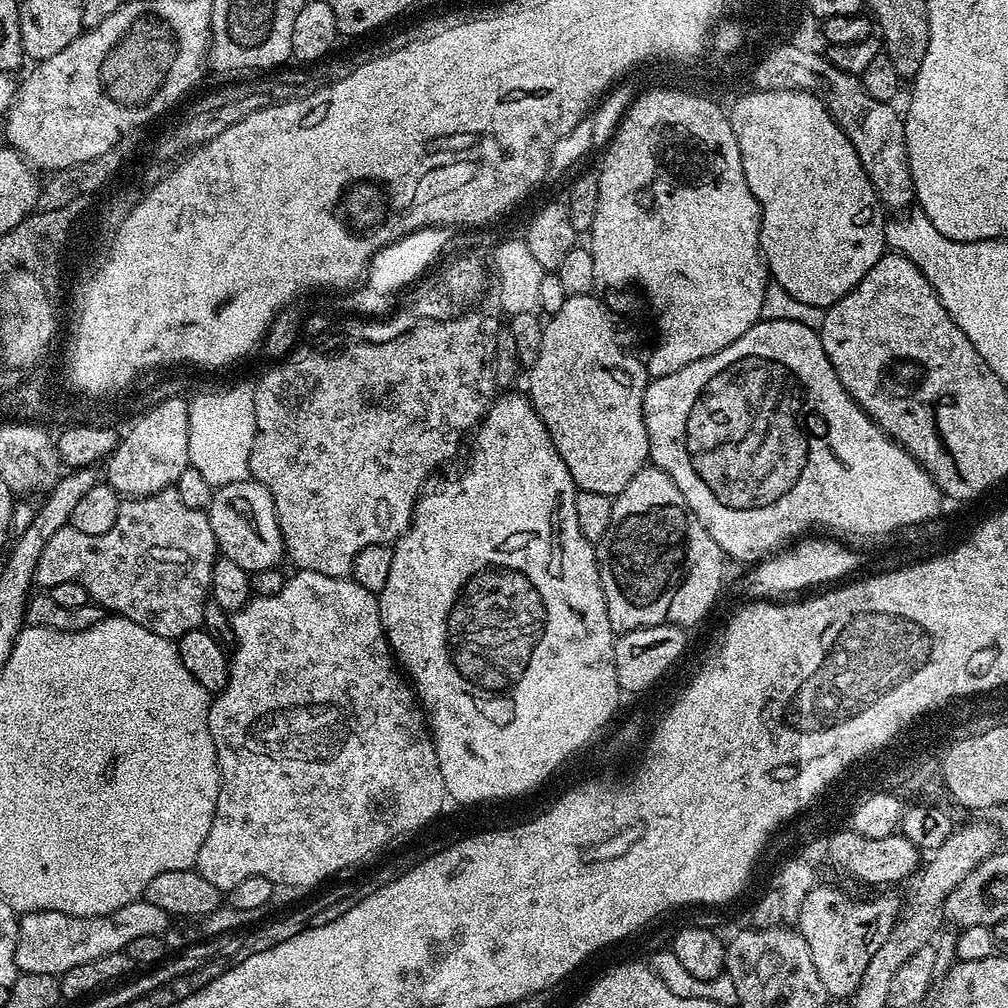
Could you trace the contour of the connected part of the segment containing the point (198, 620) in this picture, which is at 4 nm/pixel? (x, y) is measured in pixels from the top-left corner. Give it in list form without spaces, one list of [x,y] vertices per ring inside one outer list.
[[[175,487],[164,488],[152,496],[137,496],[123,501],[118,510],[118,522],[106,534],[82,534],[82,530],[66,527],[58,530],[42,550],[34,577],[41,589],[51,590],[58,582],[78,582],[89,597],[109,613],[125,616],[138,626],[146,626],[154,634],[176,642],[190,630],[204,623],[204,607],[210,603],[210,578],[218,549],[210,518],[203,508],[191,508],[178,498]]]

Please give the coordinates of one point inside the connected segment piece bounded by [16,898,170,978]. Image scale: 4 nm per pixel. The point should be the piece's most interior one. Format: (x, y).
(50, 943)

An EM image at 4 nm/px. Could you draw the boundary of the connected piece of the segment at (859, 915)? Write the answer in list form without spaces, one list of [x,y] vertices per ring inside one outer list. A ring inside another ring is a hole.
[[[820,882],[810,890],[810,894],[806,894],[806,898],[802,898],[802,910],[796,924],[809,946],[811,961],[829,997],[851,998],[862,982],[862,974],[866,974],[870,958],[874,958],[878,946],[886,942],[892,927],[902,915],[902,900],[892,893],[895,891],[881,892],[884,892],[881,896],[872,896],[864,901],[840,888],[831,888]]]

